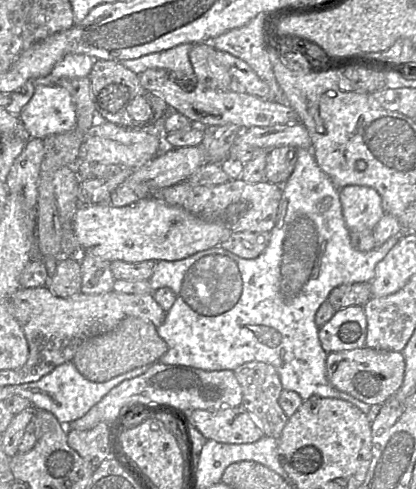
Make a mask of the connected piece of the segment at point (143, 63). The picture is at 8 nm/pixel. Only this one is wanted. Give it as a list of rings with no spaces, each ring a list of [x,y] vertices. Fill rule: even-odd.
[[[184,43],[168,50],[119,62],[138,75],[147,69],[153,68],[180,71],[186,75],[194,75],[193,67],[189,60],[189,53],[193,46],[194,44]]]

